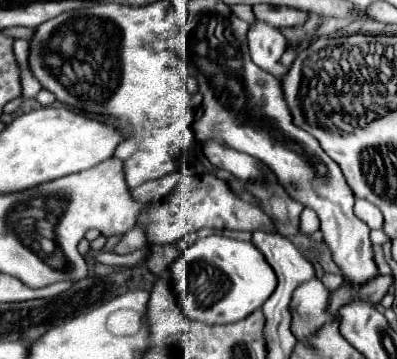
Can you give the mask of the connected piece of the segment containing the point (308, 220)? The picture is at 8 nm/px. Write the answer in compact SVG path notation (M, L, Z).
M305 207L303 213L301 213L301 231L303 231L305 235L311 235L311 233L315 233L317 229L319 229L319 217L317 217L317 213L311 211L309 207Z

